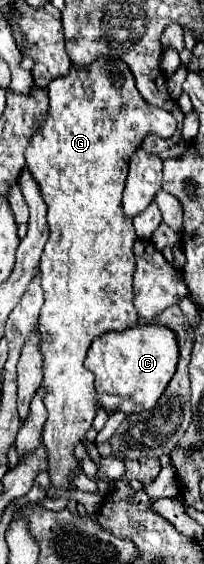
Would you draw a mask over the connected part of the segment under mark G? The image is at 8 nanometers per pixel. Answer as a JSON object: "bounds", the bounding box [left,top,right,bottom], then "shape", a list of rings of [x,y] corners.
{"bounds":[25,56,177,488],"shape":[[[99,56],[89,70],[71,66],[67,76],[55,78],[49,86],[49,114],[41,132],[37,132],[25,152],[27,168],[41,186],[43,200],[49,208],[49,240],[41,256],[41,288],[45,294],[43,308],[39,312],[37,332],[41,334],[41,354],[43,354],[43,386],[45,386],[45,408],[49,418],[43,428],[43,442],[49,450],[49,474],[55,488],[69,488],[69,482],[79,468],[73,456],[73,446],[91,428],[97,394],[93,386],[93,374],[83,366],[91,342],[111,330],[125,330],[139,322],[133,310],[133,272],[135,256],[133,242],[137,240],[131,218],[125,216],[121,206],[121,194],[125,188],[127,166],[131,154],[141,146],[143,138],[151,132],[157,136],[173,136],[177,122],[167,110],[149,106],[139,90],[135,88],[135,78],[123,60]]]}

